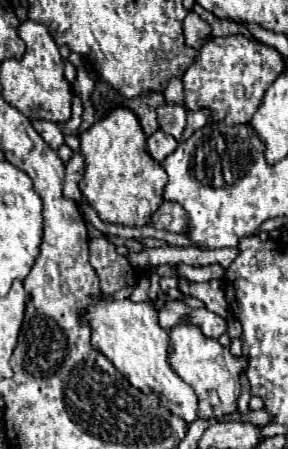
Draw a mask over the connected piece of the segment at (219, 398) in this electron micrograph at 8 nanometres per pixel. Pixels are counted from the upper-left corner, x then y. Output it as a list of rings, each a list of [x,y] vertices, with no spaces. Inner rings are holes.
[[[182,318],[180,324],[168,330],[170,338],[170,368],[198,394],[200,402],[200,418],[208,418],[208,414],[232,414],[238,408],[240,396],[240,372],[246,370],[244,358],[234,358],[228,348],[220,346],[218,340],[206,338],[198,326],[190,324]]]

